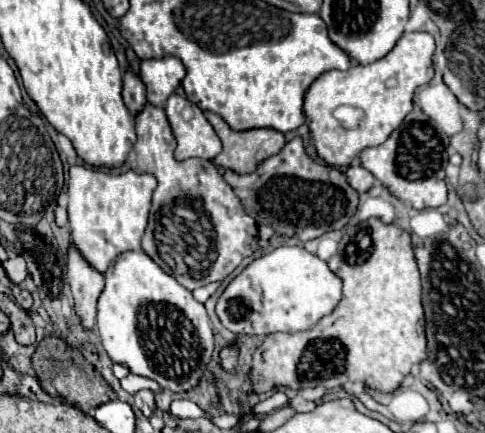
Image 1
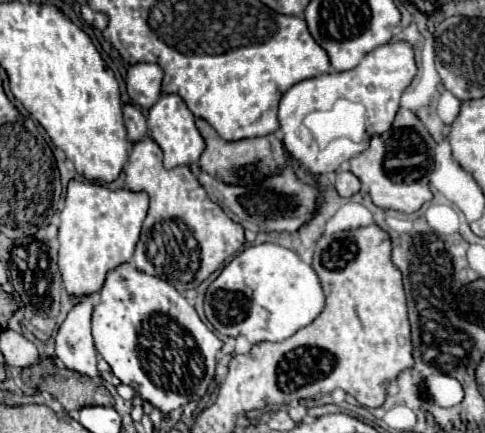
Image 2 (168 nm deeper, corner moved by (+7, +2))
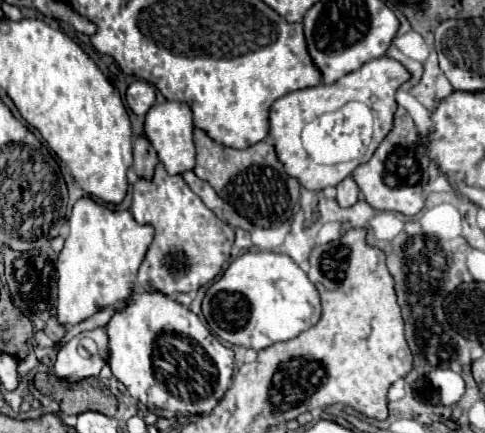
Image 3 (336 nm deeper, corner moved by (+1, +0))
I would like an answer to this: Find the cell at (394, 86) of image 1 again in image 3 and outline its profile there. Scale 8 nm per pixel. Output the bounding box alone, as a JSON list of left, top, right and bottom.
[269,55,411,189]

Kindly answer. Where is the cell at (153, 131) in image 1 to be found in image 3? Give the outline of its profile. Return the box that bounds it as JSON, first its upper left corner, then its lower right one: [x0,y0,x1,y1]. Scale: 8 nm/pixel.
[131,163,235,295]

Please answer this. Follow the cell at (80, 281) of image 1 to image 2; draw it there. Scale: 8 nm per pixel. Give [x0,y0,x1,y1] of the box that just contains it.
[55,297,99,377]

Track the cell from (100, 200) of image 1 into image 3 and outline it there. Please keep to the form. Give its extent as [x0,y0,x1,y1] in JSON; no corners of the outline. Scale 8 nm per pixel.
[57,197,153,327]

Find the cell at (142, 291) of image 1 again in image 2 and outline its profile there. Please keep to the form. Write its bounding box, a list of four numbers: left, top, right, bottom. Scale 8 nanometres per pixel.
[93,263,223,415]

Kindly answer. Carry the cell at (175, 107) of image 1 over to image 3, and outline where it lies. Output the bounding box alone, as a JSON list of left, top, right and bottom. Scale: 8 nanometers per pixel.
[145,101,195,175]

